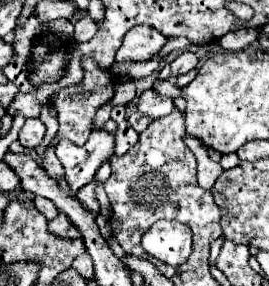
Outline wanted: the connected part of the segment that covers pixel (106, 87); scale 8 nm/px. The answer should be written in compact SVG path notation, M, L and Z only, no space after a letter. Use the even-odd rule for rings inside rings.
M84 58L82 68L84 68L84 80L78 86L68 86L52 96L52 102L56 104L56 112L58 112L58 122L60 122L56 142L68 138L76 144L84 144L92 132L92 120L96 116L96 110L114 96L114 80L108 74L108 70L98 68L98 64L92 58Z

